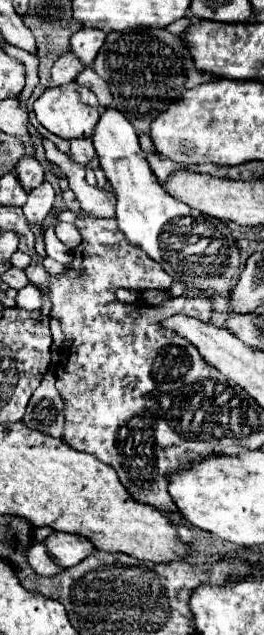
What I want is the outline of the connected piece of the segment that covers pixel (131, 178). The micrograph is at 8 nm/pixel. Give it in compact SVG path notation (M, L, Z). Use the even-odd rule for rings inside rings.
M107 108L101 114L99 124L93 130L93 146L99 158L99 166L107 176L109 186L115 192L117 198L117 206L115 206L115 216L117 216L117 224L121 228L121 232L127 236L127 240L131 240L133 244L139 244L153 260L157 260L165 272L169 276L181 276L183 280L187 280L187 286L199 286L199 288L213 288L217 292L221 290L229 290L235 282L237 276L243 268L241 260L239 260L239 250L235 248L233 240L229 238L227 242L227 262L225 266L221 266L221 270L217 270L215 274L211 274L209 278L201 278L201 280L191 280L191 276L185 276L185 272L177 268L177 246L189 246L191 242L195 242L197 238L205 236L205 228L207 228L207 218L189 208L187 204L171 198L161 184L157 182L155 174L151 172L143 150L139 148L139 138L135 128L129 124L129 120L125 120L125 116L121 116L121 112L117 112L115 108Z

